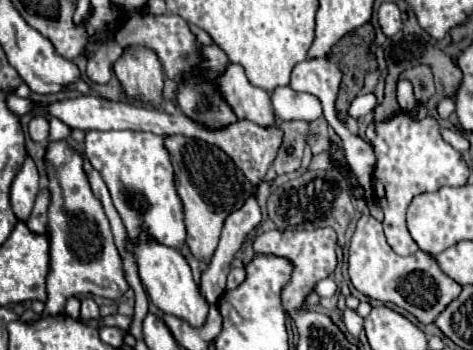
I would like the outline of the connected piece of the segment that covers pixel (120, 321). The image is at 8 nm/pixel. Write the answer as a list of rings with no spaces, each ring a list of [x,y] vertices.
[[[110,315],[110,317],[104,317],[104,319],[100,319],[100,325],[98,327],[102,327],[102,325],[116,325],[116,327],[120,327],[120,329],[128,329],[130,327],[130,317],[126,317],[126,315]]]

